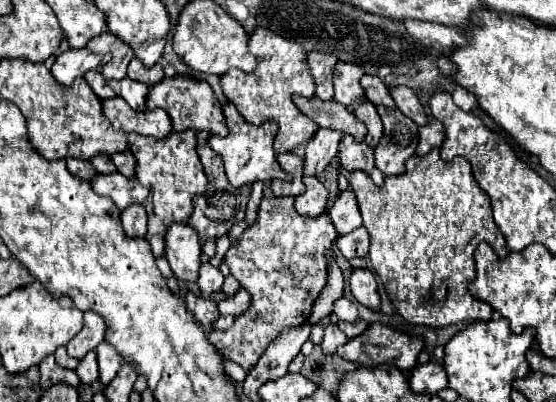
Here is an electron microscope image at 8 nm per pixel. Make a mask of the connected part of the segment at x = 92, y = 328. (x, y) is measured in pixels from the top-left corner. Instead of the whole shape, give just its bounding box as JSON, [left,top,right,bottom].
[67,313,105,359]

